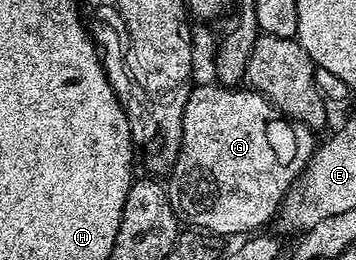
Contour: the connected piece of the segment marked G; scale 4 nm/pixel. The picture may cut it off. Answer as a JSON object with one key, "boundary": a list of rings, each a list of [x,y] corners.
{"boundary":[[[211,83],[212,85],[197,84],[190,96],[186,99],[186,111],[182,115],[182,139],[180,140],[180,150],[178,151],[178,159],[172,164],[170,172],[166,177],[166,188],[168,190],[168,198],[170,199],[170,207],[176,212],[177,218],[181,222],[184,221],[185,226],[191,227],[196,231],[207,231],[212,235],[219,235],[221,238],[228,237],[231,233],[244,233],[243,235],[255,234],[262,225],[268,220],[277,216],[280,204],[283,203],[288,188],[293,185],[296,178],[300,176],[300,170],[308,166],[313,153],[318,148],[318,141],[315,141],[313,130],[307,125],[293,124],[284,114],[279,113],[268,98],[262,93],[257,93],[251,87],[229,87],[219,83]]]}

